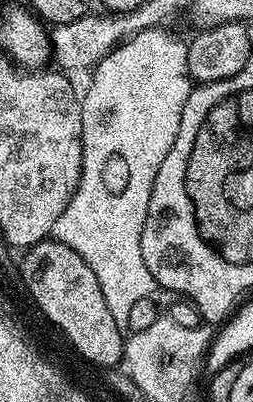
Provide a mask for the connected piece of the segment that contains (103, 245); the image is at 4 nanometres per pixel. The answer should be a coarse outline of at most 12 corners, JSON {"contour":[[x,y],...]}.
{"contour":[[141,30],[81,96],[81,178],[51,231],[122,329],[157,288],[141,234],[193,87]]}

